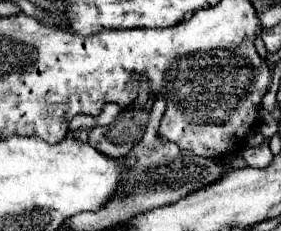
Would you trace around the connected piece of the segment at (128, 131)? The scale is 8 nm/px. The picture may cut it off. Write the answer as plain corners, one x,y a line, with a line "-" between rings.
136,103
120,109
118,117
110,125
96,125
90,129
88,143
108,157
126,155
144,135
150,111
146,107
136,107

